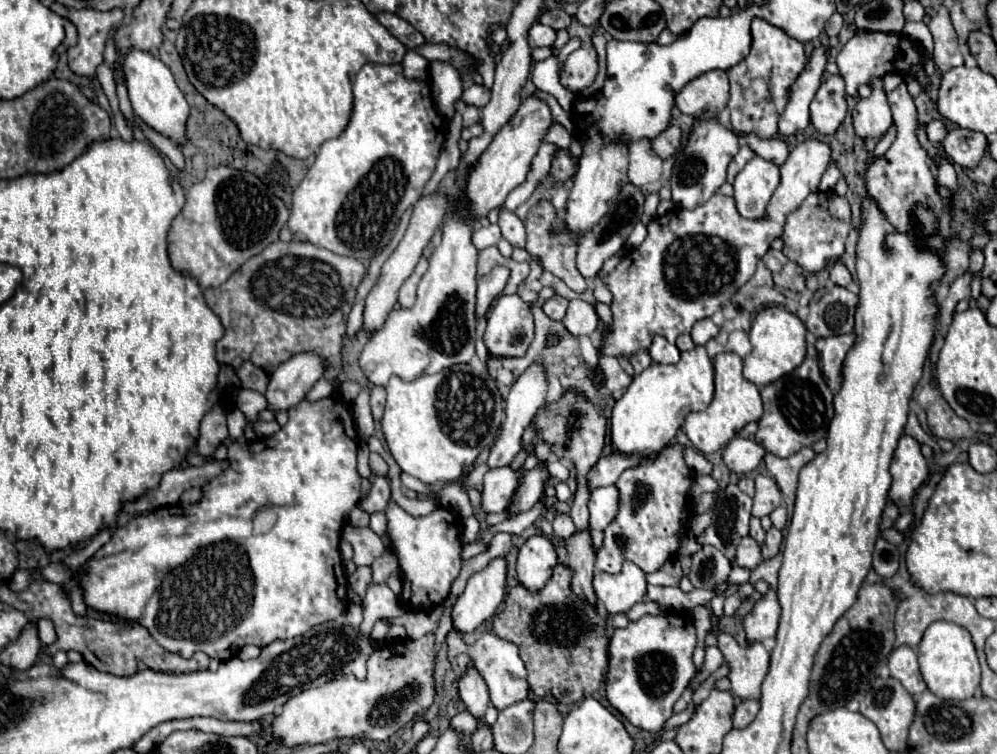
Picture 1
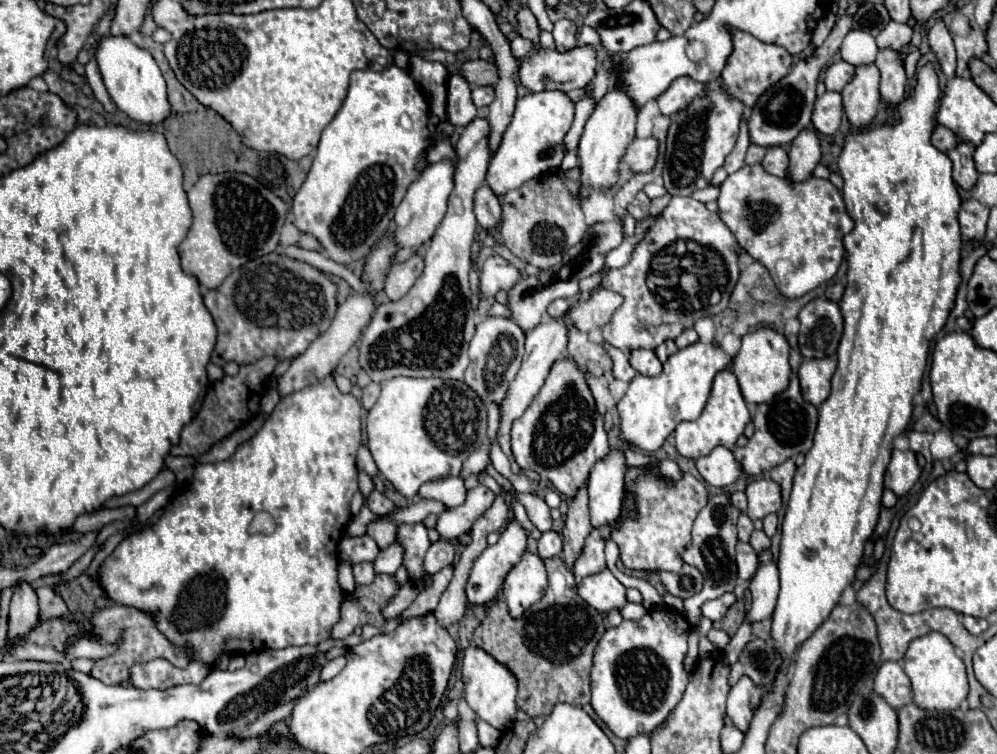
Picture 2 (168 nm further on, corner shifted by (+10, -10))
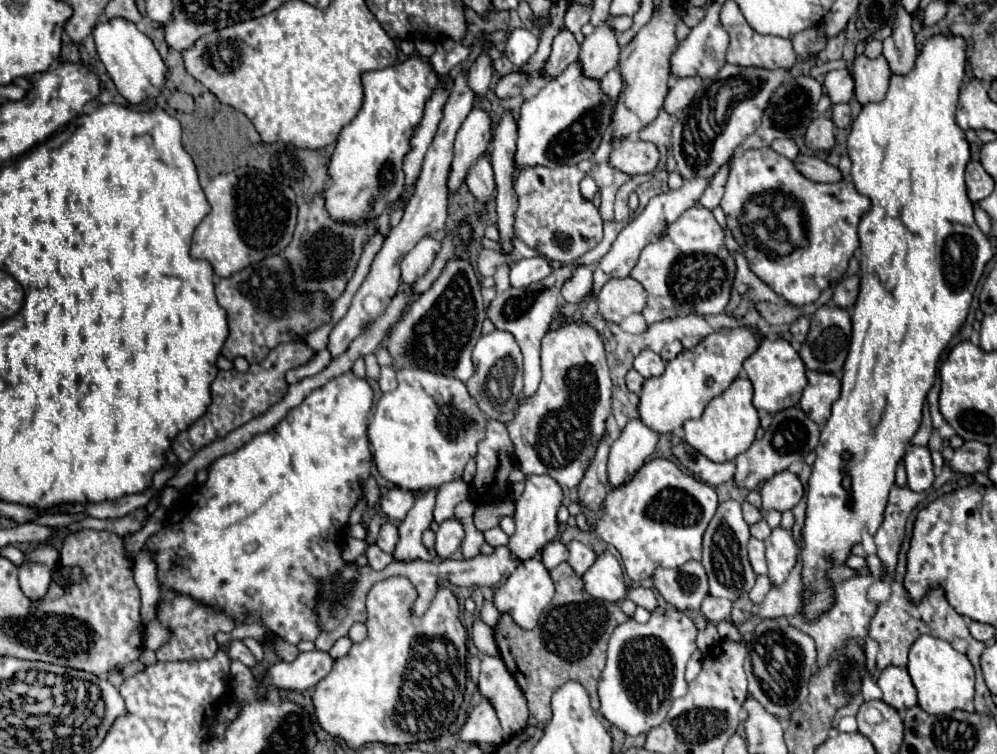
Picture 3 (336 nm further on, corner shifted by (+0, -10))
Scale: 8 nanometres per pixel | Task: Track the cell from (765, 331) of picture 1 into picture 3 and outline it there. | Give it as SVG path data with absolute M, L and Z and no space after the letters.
M763 338L759 348L755 350L755 354L751 354L745 362L743 362L743 370L747 374L747 378L753 382L753 406L757 410L765 410L769 414L781 412L785 408L797 406L801 392L807 384L805 378L805 364L801 362L797 350L783 338L777 340L767 340Z

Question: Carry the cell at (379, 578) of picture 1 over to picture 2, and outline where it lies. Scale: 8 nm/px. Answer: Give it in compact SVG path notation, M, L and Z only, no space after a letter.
M391 544L387 550L381 550L373 566L375 574L395 574L395 570L401 566L401 548L397 548L397 544Z

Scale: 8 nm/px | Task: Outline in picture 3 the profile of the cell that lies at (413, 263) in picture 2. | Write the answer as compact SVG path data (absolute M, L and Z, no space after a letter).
M431 236L421 238L417 242L417 246L401 262L403 282L413 284L419 276L423 276L431 268L437 252L439 252L439 242L435 238L431 238Z

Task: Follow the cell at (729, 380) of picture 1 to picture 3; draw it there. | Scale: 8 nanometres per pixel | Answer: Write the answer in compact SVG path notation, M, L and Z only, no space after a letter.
M745 376L737 378L721 396L715 396L707 404L701 418L687 420L683 424L685 442L713 462L733 460L739 452L745 452L753 444L755 432L759 428L759 416L755 406L751 404L751 398L753 398L753 384L749 382L749 378Z

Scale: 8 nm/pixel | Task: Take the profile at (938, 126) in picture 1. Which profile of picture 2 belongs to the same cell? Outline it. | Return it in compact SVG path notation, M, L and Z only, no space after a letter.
M937 126L937 128L933 130L931 144L933 144L937 150L945 152L945 150L951 150L951 148L955 148L955 144L957 144L957 138L955 138L955 136L953 136L953 132L949 132L947 128L941 128L941 126Z

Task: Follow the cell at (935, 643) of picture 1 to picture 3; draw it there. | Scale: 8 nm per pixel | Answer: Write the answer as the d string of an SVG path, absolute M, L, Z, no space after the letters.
M923 634L915 640L915 644L909 650L909 664L907 672L911 676L911 682L917 690L919 706L925 712L931 714L951 714L953 710L965 710L965 704L973 700L973 684L975 684L975 672L971 662L965 654L951 648L949 642Z

